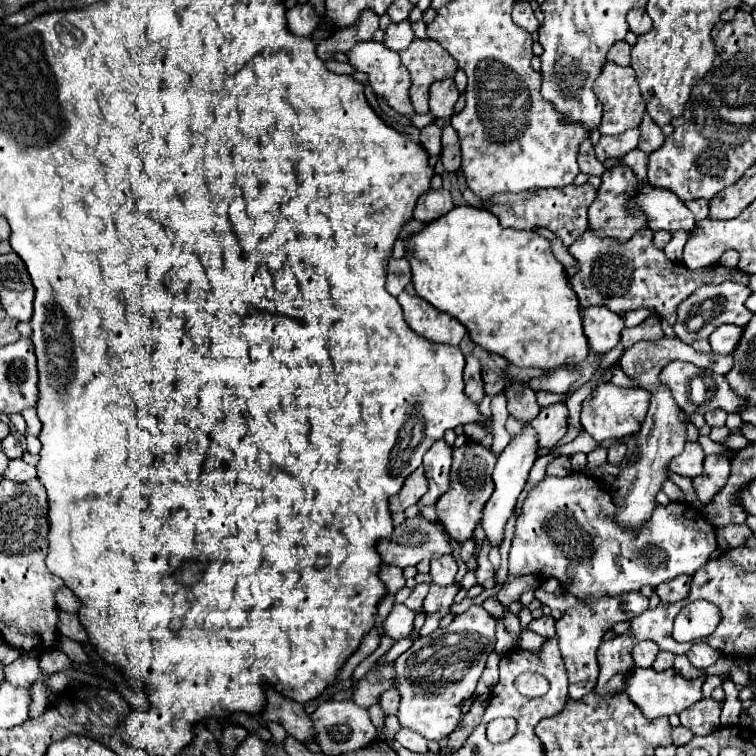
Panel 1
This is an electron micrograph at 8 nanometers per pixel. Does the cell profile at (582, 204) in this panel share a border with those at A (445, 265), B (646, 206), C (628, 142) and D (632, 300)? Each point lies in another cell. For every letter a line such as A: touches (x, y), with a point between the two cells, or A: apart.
A: touches (503, 225)
B: apart
C: apart
D: touches (576, 238)

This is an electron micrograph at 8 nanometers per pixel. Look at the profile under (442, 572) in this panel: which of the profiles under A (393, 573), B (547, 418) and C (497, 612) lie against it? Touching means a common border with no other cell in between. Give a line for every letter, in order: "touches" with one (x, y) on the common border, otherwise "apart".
A: apart
B: apart
C: apart

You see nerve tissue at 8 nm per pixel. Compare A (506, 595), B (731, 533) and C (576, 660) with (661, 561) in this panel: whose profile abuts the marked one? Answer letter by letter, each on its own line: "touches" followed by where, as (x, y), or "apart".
A: touches (526, 575)
B: touches (716, 538)
C: touches (601, 597)

